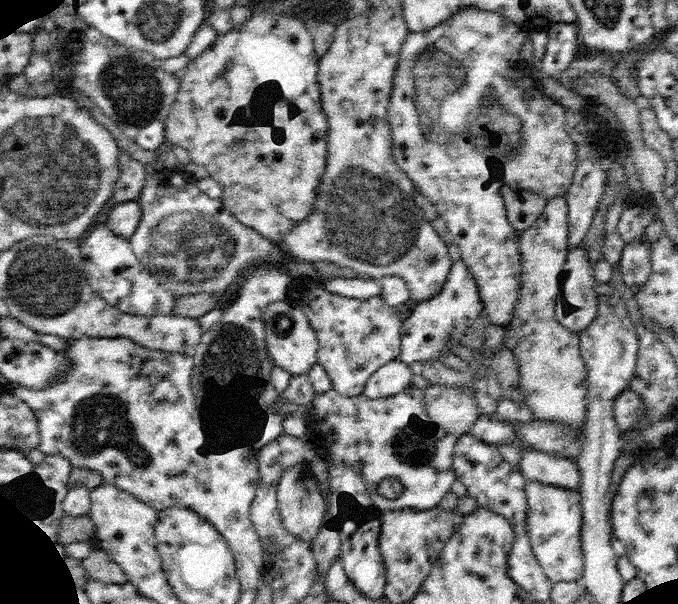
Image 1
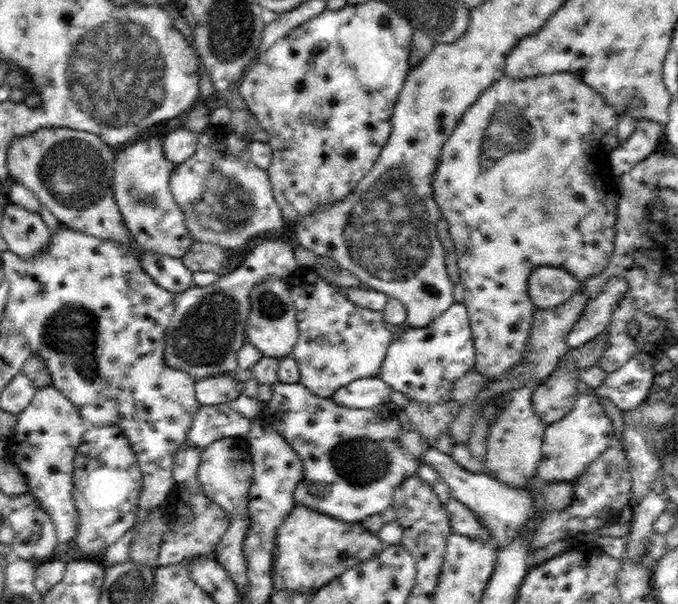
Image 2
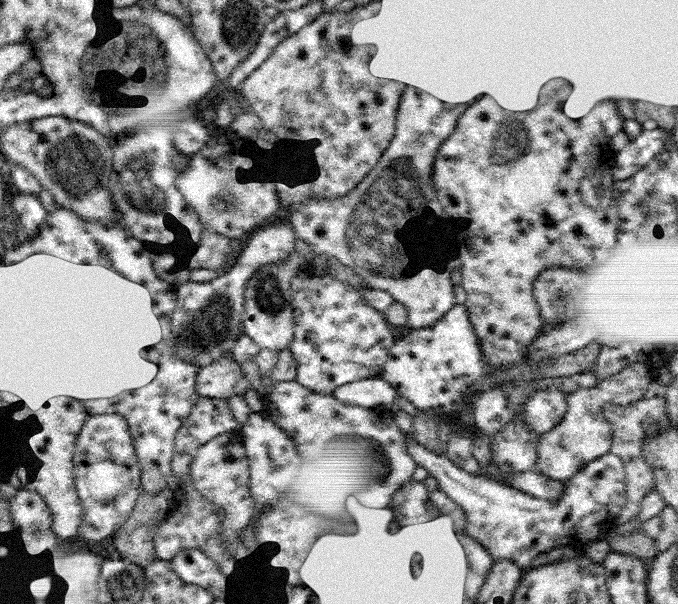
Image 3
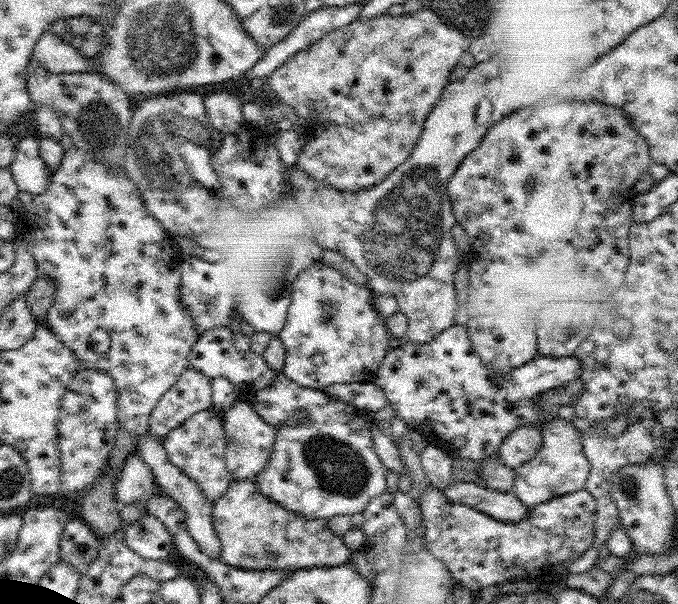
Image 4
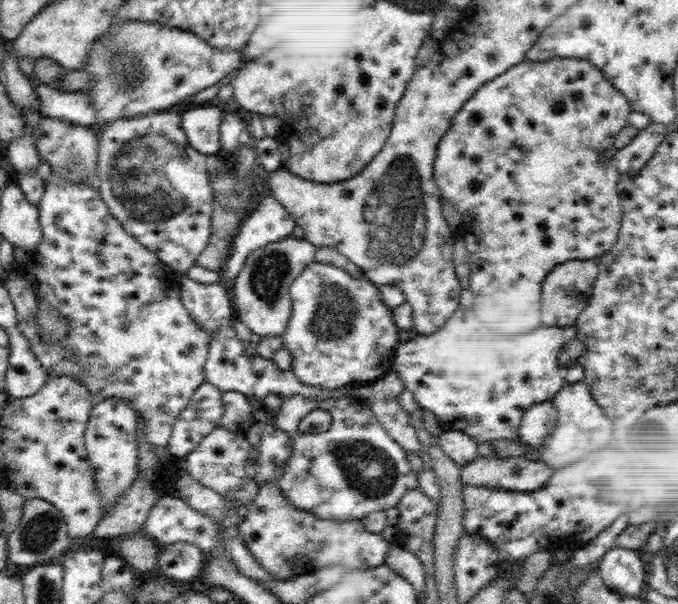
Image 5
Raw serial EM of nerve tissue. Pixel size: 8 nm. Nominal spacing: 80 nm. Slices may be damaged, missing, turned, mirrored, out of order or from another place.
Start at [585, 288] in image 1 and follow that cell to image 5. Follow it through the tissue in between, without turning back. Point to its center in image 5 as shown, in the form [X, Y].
[537, 424]

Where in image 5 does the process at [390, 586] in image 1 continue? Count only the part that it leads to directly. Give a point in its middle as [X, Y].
[288, 542]

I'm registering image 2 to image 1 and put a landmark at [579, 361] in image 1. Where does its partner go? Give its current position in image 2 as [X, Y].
[540, 445]

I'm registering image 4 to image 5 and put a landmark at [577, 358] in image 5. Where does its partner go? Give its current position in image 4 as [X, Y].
[566, 394]

